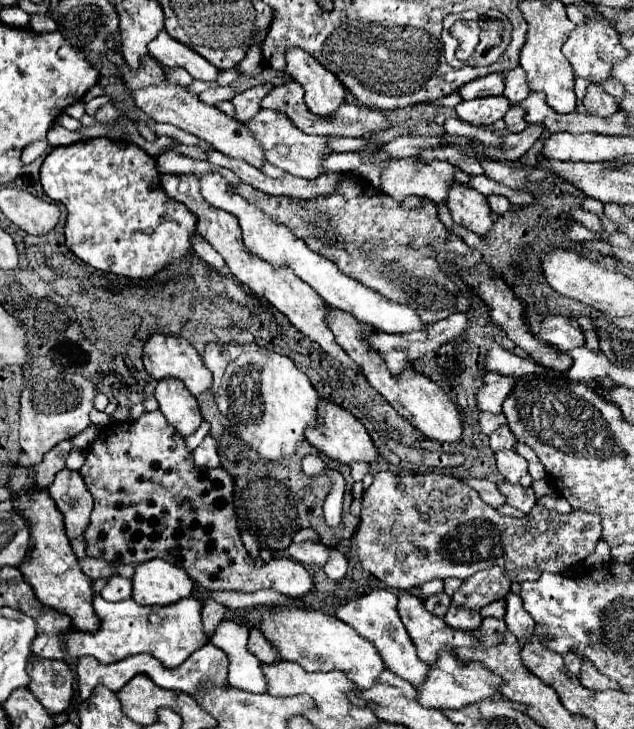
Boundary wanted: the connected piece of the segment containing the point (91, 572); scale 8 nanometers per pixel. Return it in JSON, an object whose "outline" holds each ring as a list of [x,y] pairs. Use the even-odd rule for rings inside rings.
{"outline":[[[84,558],[84,560],[80,560],[80,566],[82,566],[84,574],[90,576],[92,580],[96,580],[96,578],[110,578],[110,574],[112,574],[112,566],[106,560]]]}

